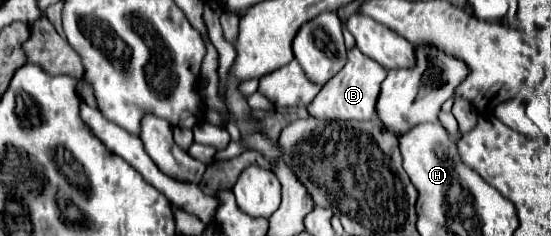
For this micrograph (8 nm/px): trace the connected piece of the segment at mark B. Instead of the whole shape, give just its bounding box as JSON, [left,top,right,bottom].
[307,47,387,121]

